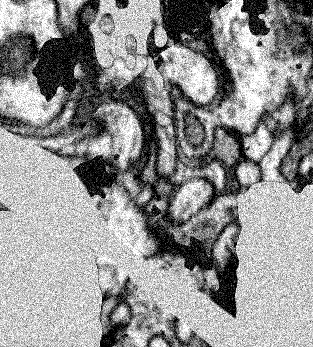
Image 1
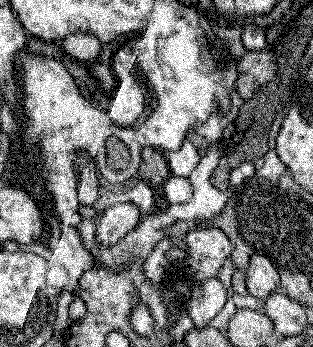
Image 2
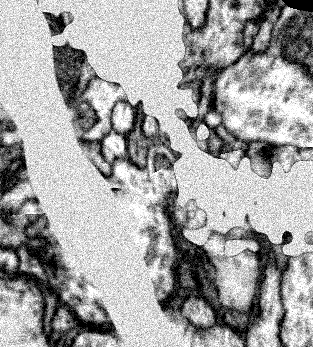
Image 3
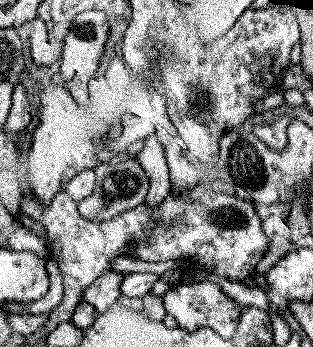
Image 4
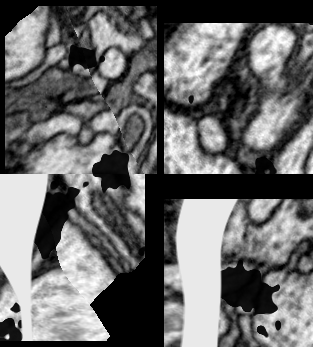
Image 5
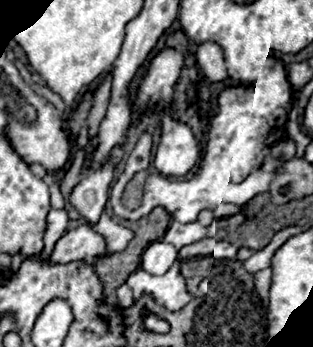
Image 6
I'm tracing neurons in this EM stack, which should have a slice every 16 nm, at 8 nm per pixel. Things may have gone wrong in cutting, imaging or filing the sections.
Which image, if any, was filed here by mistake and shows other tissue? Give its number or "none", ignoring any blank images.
4

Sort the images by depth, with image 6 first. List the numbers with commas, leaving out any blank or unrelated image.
6, 5, 3, 2, 1

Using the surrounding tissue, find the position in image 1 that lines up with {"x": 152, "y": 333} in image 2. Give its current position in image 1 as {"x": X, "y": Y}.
{"x": 193, "y": 343}

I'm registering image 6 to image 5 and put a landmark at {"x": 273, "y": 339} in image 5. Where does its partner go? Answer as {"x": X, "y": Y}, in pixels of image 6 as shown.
{"x": 27, "y": 186}

